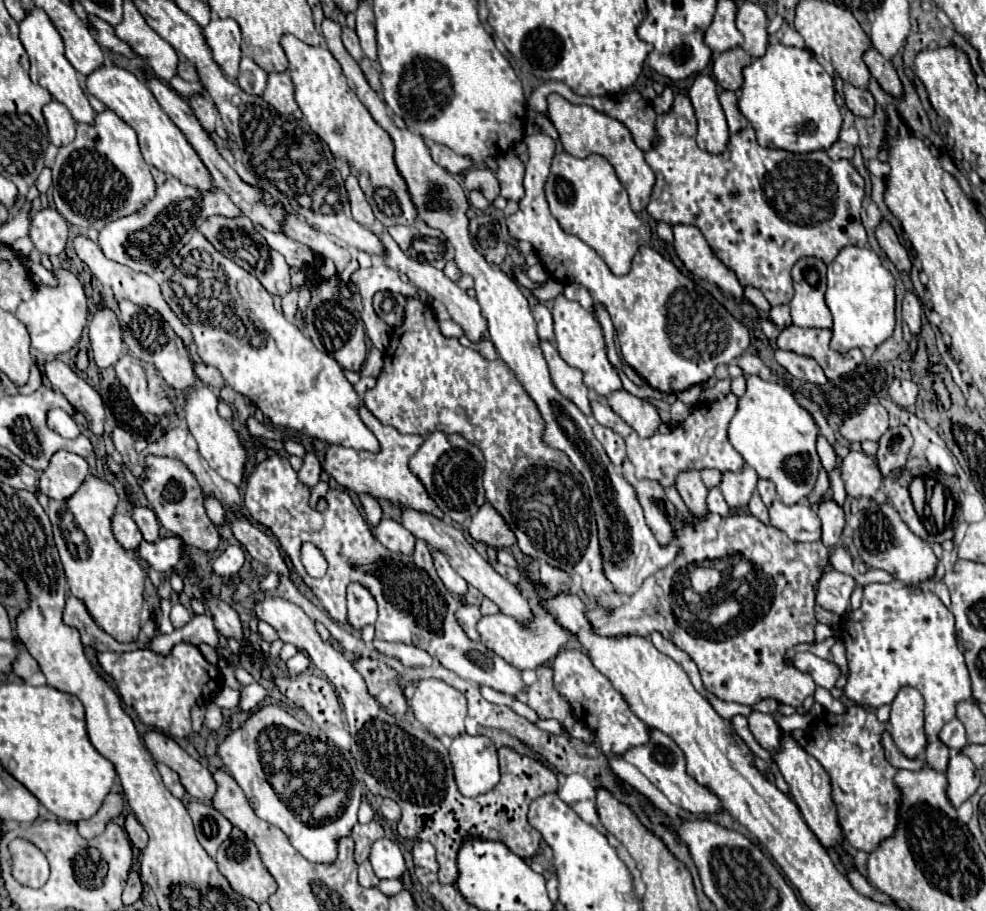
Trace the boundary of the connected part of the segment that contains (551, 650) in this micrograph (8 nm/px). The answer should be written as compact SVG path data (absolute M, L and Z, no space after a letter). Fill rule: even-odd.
M498 612L494 616L482 616L478 622L478 632L480 632L482 644L486 644L492 652L502 656L508 664L512 664L518 670L528 670L528 668L534 670L534 668L546 664L550 658L554 658L558 654L558 650L570 638L570 632L560 628L560 624L556 624L554 616L548 612L536 616L528 628L522 628L514 618L502 614L502 612Z

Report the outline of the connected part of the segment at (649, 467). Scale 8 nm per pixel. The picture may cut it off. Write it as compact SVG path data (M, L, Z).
M728 394L722 400L700 404L694 408L694 412L678 426L674 426L668 434L654 434L650 438L640 438L636 432L632 432L626 438L626 450L628 460L636 468L636 478L650 478L658 480L662 486L674 484L674 478L682 470L702 470L702 468L718 468L718 470L732 470L738 472L744 464L744 458L734 450L734 446L728 442L726 430L728 422L732 420L736 412L736 396Z

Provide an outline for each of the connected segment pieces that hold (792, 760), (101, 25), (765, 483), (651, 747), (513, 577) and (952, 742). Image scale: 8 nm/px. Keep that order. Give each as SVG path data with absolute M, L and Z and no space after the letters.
M788 734L782 740L780 752L772 754L772 760L778 764L778 768L780 768L782 776L784 776L784 780L786 780L786 784L790 786L790 794L792 794L794 802L802 810L802 816L804 816L806 824L816 834L816 838L820 840L820 844L824 848L836 850L840 854L844 840L842 840L842 828L840 828L840 822L838 822L836 802L832 798L832 782L828 778L828 772L810 754L806 754L806 750L800 748Z
M88 16L88 22L90 22L92 30L96 32L96 42L100 46L104 46L104 48L108 48L108 50L112 50L116 54L122 54L126 58L138 58L138 54L132 50L132 46L126 44L124 40L120 40L116 36L114 28L108 22L104 22L104 20L96 18L96 16Z
M760 478L760 480L758 480L758 494L762 496L762 502L764 502L766 506L770 506L772 500L776 498L776 488L774 488L774 484L772 484L770 480Z
M652 730L652 738L648 744L632 748L624 754L624 760L634 764L674 806L684 808L690 814L716 814L722 812L722 802L720 798L716 798L716 794L712 794L712 790L708 790L708 786L700 786L688 772L686 772L686 764L684 764L684 754L682 750L672 742L672 738L668 738L666 734Z
M492 562L492 566L494 566L494 570L496 572L500 572L506 580L512 582L512 584L518 585L518 582L522 580L522 576L520 576L520 570L518 568L508 568L508 566L502 566L500 562Z
M954 718L950 722L946 722L946 726L942 728L942 732L938 734L938 738L948 746L948 748L954 748L954 750L962 750L966 746L966 730L964 730L964 724Z

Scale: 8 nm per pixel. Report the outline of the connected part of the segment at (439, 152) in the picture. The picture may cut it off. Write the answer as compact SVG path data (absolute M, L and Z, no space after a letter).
M434 144L430 148L432 152L432 158L438 166L446 168L450 174L462 174L464 170L468 170L470 166L474 166L474 162L470 158L464 158L460 154L456 154L454 150L450 150L448 146L442 146L442 144Z

